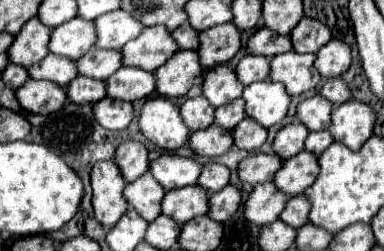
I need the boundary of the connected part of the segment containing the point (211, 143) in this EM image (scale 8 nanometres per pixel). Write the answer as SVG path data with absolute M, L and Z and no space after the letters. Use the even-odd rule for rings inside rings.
M211 125L203 131L193 131L189 145L197 157L213 159L229 151L233 145L233 133L229 129L221 129L219 125Z

